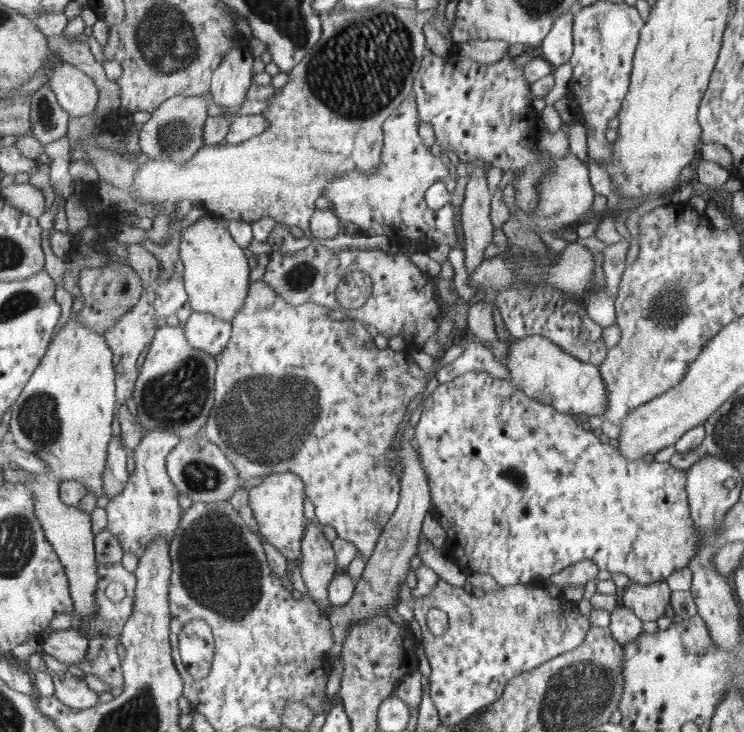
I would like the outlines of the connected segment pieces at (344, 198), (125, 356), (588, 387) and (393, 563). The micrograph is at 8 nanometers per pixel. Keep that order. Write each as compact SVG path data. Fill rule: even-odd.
M413 92L386 120L385 145L378 170L350 170L342 176L336 176L336 179L327 185L323 197L332 202L341 222L354 223L361 235L387 235L399 241L410 238L417 243L421 252L427 252L438 244L448 244L453 248L457 236L453 222L453 204L446 204L435 211L427 204L426 192L435 182L444 182L452 193L457 188L457 182L446 159L443 156L433 157L430 148L423 144L419 136L421 121L418 102Z
M173 271L169 281L159 279L153 285L144 287L143 295L139 302L115 326L103 332L103 336L114 351L114 367L118 373L117 397L119 406L134 395L133 388L136 387L136 382L140 375L139 358L141 358L141 354L145 350L150 348L150 344L154 341L155 335L159 330L161 316L175 314L179 318L180 324L183 325L194 311L190 296L184 286L184 275Z
M540 334L527 335L522 339L512 337L505 353L505 366L510 372L507 378L531 398L571 415L586 414L602 418L606 413L610 391L599 366L575 358L575 355Z
M403 439L397 450L397 460L402 463L402 497L398 510L387 524L378 540L373 557L369 559L366 569L356 583L354 597L345 605L333 607L330 615L334 639L343 644L349 634L349 628L361 620L375 618L375 616L387 616L387 608L395 608L398 600L401 600L401 588L407 586L406 576L411 570L411 558L419 555L420 540L422 539L423 520L431 507L432 495L428 482L428 474L421 466L422 459L419 458L417 450L409 440Z

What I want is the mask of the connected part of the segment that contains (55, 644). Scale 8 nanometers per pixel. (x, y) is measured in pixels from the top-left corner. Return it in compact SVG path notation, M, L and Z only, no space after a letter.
M71 627L65 631L53 631L45 640L43 651L65 664L79 663L89 648L89 638Z

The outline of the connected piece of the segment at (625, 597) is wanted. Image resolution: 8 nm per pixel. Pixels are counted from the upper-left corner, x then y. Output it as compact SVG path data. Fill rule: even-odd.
M629 581L620 594L621 606L633 609L643 622L659 621L671 604L671 587L667 581L643 584Z

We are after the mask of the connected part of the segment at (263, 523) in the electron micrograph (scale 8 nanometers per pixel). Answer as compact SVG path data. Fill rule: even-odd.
M284 471L283 474L276 472L265 475L263 482L258 483L249 492L253 515L267 542L271 542L271 545L274 545L289 561L297 563L302 557L302 540L307 530L305 520L307 490L303 479L292 471Z

